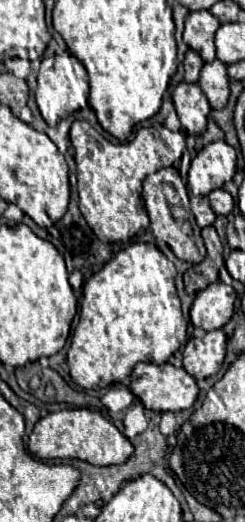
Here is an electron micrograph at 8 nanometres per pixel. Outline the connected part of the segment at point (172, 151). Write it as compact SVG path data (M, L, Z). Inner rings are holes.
M73 121L71 125L71 145L75 147L75 163L77 163L77 189L79 189L79 209L93 229L93 233L103 243L115 243L115 241L129 241L137 231L149 227L149 217L145 211L145 203L141 197L141 183L149 173L155 173L163 167L171 167L181 153L185 151L185 135L173 133L167 127L143 127L137 131L135 139L129 143L111 143L107 141L99 131L95 131L87 121Z

